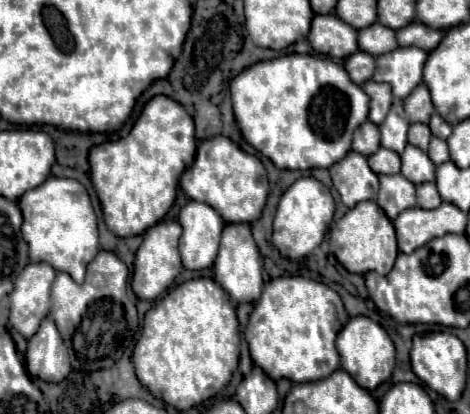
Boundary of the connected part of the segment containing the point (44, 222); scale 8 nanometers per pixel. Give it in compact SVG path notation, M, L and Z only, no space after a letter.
M50 176L42 186L28 190L18 206L24 216L22 236L30 248L32 262L50 262L54 270L66 272L74 282L82 282L88 262L98 254L96 214L86 188L78 180Z

